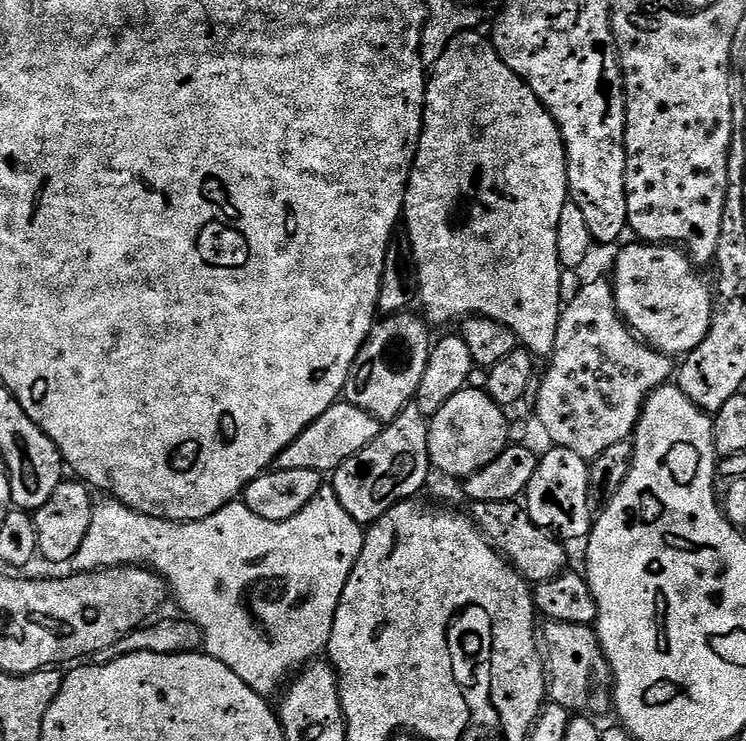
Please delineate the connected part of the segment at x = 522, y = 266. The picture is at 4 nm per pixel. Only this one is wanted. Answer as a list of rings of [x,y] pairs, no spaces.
[[[479,31],[459,32],[442,50],[438,62],[431,65],[430,75],[424,89],[424,129],[420,132],[420,141],[416,144],[416,157],[412,163],[412,173],[408,179],[408,189],[404,195],[403,227],[408,227],[406,239],[412,248],[414,265],[414,284],[418,289],[418,300],[424,303],[428,311],[427,319],[436,324],[444,324],[448,316],[459,317],[461,314],[489,316],[499,324],[506,325],[516,336],[517,341],[532,354],[533,357],[551,357],[554,342],[558,334],[558,322],[562,311],[559,298],[559,276],[561,272],[558,258],[558,218],[562,218],[562,206],[570,203],[568,194],[568,163],[564,139],[554,122],[552,115],[542,106],[540,99],[530,90],[530,86],[492,47],[487,35],[479,36]]]

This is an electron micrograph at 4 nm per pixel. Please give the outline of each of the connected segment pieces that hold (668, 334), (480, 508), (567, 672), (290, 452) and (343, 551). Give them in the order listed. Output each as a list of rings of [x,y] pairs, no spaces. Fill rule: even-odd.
[[[635,242],[628,244],[616,256],[616,273],[610,276],[612,295],[616,298],[616,309],[624,323],[640,337],[644,343],[656,348],[659,352],[665,352],[673,358],[683,358],[702,346],[702,338],[712,325],[712,313],[714,311],[714,288],[703,276],[701,269],[695,260],[674,244],[649,244],[647,242]]]
[[[507,500],[506,502],[475,502],[471,505],[470,515],[479,528],[480,533],[488,539],[488,543],[528,581],[529,585],[535,586],[552,580],[565,571],[568,556],[564,553],[565,545],[557,540],[546,530],[534,526],[534,522],[528,517],[525,505],[516,500]]]
[[[545,619],[538,632],[538,643],[546,669],[546,696],[551,703],[562,705],[569,714],[593,718],[613,711],[612,667],[593,625]]]
[[[337,402],[330,406],[330,410],[326,410],[326,414],[306,426],[306,430],[302,430],[302,434],[298,434],[298,438],[294,438],[294,442],[290,442],[290,446],[286,446],[282,454],[278,454],[275,467],[331,474],[338,466],[342,466],[342,462],[346,462],[346,458],[356,456],[366,446],[370,446],[370,442],[378,438],[381,427],[381,421],[366,414],[366,410],[358,410],[358,406],[353,404]]]
[[[321,486],[318,494],[294,514],[294,518],[286,518],[282,522],[266,522],[266,518],[258,518],[254,510],[250,510],[242,502],[233,502],[222,506],[210,518],[201,520],[163,520],[142,514],[130,506],[126,506],[121,500],[111,498],[100,498],[93,503],[90,514],[90,528],[86,530],[86,538],[82,538],[82,544],[71,560],[73,570],[77,572],[97,572],[102,568],[127,568],[129,566],[143,566],[151,568],[153,572],[159,573],[168,585],[171,595],[176,596],[180,608],[185,617],[191,620],[202,633],[202,648],[209,656],[213,656],[222,666],[234,670],[250,690],[254,690],[259,696],[272,698],[276,691],[279,693],[285,687],[286,681],[293,674],[300,671],[306,664],[311,664],[317,659],[316,656],[325,651],[330,642],[330,630],[334,626],[334,614],[338,610],[338,602],[342,598],[342,590],[346,590],[346,582],[354,570],[354,562],[358,562],[358,554],[362,554],[364,545],[365,529],[350,514],[346,514],[346,506],[338,502],[338,494],[331,486]]]

